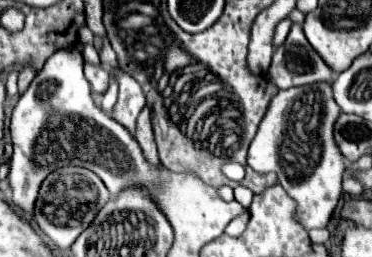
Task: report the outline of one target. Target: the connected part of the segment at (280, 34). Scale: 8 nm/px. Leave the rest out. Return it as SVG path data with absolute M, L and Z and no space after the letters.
M283 19L283 21L277 25L277 29L275 29L275 39L273 39L275 47L279 47L279 45L285 41L289 29L291 29L291 21L289 21L289 19Z

